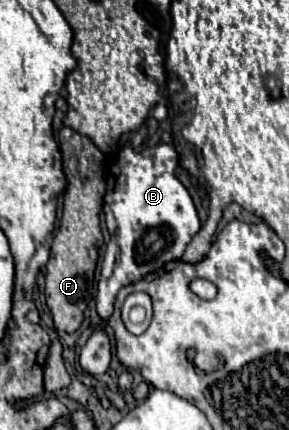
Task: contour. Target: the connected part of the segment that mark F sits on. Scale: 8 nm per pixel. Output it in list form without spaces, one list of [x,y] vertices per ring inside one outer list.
[[[62,128],[60,130],[60,150],[64,156],[64,172],[68,176],[68,188],[66,188],[66,200],[64,200],[64,212],[60,220],[60,228],[54,236],[52,254],[46,264],[46,304],[52,312],[56,330],[64,330],[68,334],[76,332],[84,320],[84,310],[88,302],[92,300],[92,284],[94,284],[94,270],[98,262],[98,244],[102,240],[100,232],[100,208],[102,208],[102,196],[106,192],[106,180],[104,180],[104,168],[102,158],[104,154],[96,148],[96,144],[72,130]]]

